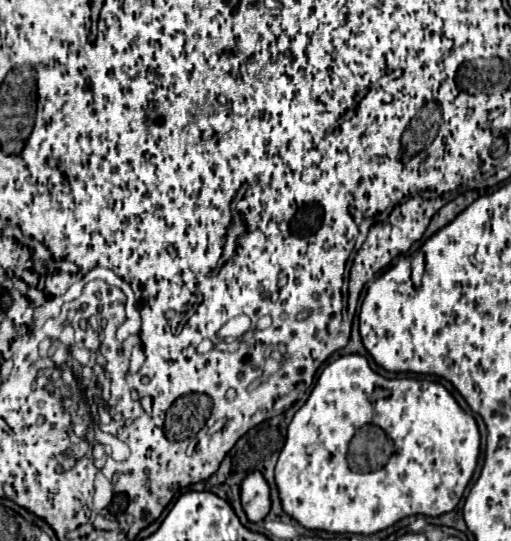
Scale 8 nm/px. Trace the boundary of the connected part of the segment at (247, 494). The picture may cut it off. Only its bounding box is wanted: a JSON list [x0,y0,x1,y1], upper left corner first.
[240,472,270,522]

